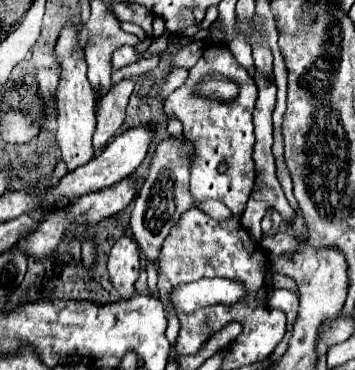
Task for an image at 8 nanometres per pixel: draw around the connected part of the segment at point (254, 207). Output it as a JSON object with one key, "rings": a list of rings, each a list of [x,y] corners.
{"rings":[[[256,74],[256,86],[258,86],[258,100],[256,100],[256,110],[254,110],[254,136],[256,136],[256,144],[254,144],[254,166],[256,166],[256,186],[252,190],[252,196],[248,200],[246,212],[242,216],[244,220],[244,228],[248,230],[248,234],[252,236],[254,242],[262,240],[262,232],[260,232],[260,220],[264,217],[268,207],[275,208],[283,218],[290,221],[295,217],[295,212],[290,207],[288,200],[284,194],[282,186],[276,178],[276,160],[272,156],[272,112],[276,106],[276,84],[268,82],[262,74]]]}

